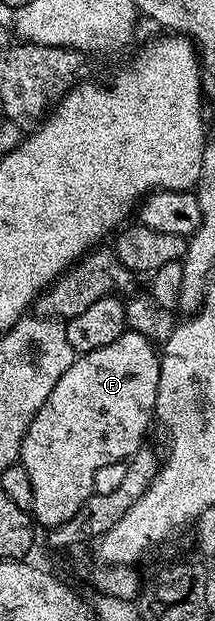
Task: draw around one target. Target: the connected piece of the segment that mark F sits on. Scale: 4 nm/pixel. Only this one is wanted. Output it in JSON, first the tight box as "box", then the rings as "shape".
{"box":[20,329,162,529],"shape":[[[128,329],[116,337],[112,345],[79,354],[68,373],[56,381],[56,389],[48,393],[48,401],[40,405],[40,413],[36,413],[32,425],[28,427],[20,456],[22,467],[28,469],[28,477],[32,477],[32,515],[41,526],[43,523],[43,528],[49,529],[68,521],[95,494],[94,482],[98,479],[98,471],[104,470],[109,463],[121,464],[129,460],[143,446],[145,439],[142,438],[150,427],[150,419],[152,423],[155,418],[154,406],[161,369],[162,361],[155,344],[150,342],[148,336]]]}

